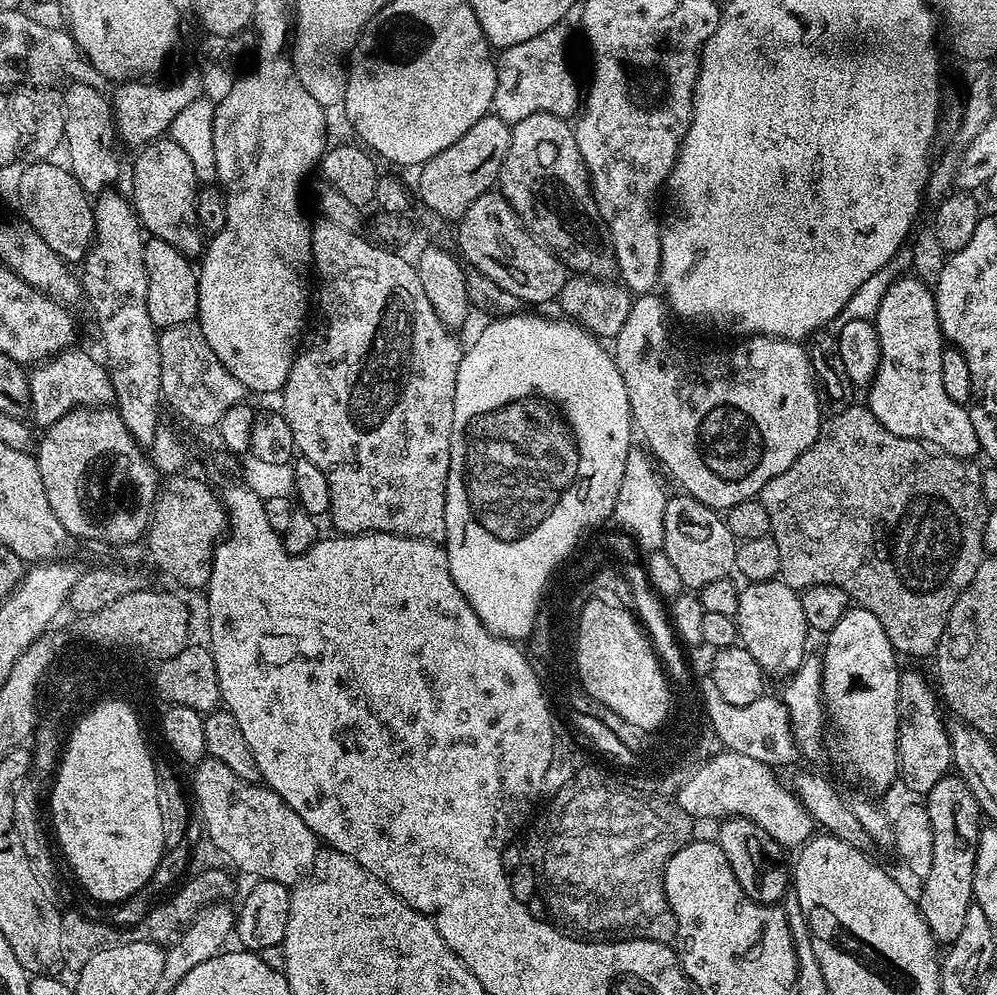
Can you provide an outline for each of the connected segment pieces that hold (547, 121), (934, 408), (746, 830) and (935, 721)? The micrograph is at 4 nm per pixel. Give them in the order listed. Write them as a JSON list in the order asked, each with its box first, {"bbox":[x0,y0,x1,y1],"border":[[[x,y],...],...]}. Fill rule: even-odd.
[{"bbox":[498,112,592,216],"border":[[[535,112],[511,125],[511,136],[508,147],[502,152],[503,158],[504,161],[500,164],[501,184],[498,188],[508,205],[519,216],[532,216],[530,208],[526,206],[528,200],[522,200],[522,192],[532,188],[532,172],[534,176],[538,176],[540,164],[546,180],[554,182],[554,188],[570,192],[570,198],[574,198],[570,200],[570,204],[586,204],[592,196],[590,177],[578,150],[573,125],[567,124],[556,112]]]},{"bbox":[866,274,981,460],"border":[[[904,274],[893,281],[889,289],[886,290],[885,297],[882,298],[881,305],[874,317],[877,336],[880,339],[880,368],[873,377],[870,387],[867,389],[868,400],[866,399],[866,407],[872,411],[874,416],[882,422],[882,426],[886,426],[886,430],[890,430],[894,434],[898,434],[902,438],[910,438],[911,440],[923,440],[925,444],[942,452],[948,452],[952,456],[957,456],[963,460],[972,460],[981,455],[980,443],[978,442],[978,434],[974,434],[974,426],[969,409],[965,405],[954,402],[954,398],[950,398],[950,394],[946,394],[946,390],[942,387],[942,354],[946,347],[944,333],[940,330],[938,322],[938,314],[936,313],[936,297],[933,289],[927,283],[924,283],[915,274]]]},{"bbox":[718,816,790,905],"border":[[[741,816],[721,819],[718,827],[719,846],[726,854],[726,862],[730,862],[730,870],[734,870],[734,878],[738,886],[742,886],[744,893],[758,904],[775,905],[783,901],[790,888],[790,872],[789,869],[788,872],[784,869],[784,864],[780,861],[780,843],[770,838],[770,834],[762,830],[762,826]]]},{"bbox":[898,670,954,794],"border":[[[908,670],[900,673],[900,689],[898,690],[898,702],[900,703],[900,767],[899,775],[904,776],[904,780],[920,794],[926,794],[938,783],[944,776],[949,775],[951,766],[954,764],[954,756],[952,760],[952,740],[948,737],[948,728],[944,725],[944,716],[940,713],[942,709],[942,700],[938,695],[937,689],[933,687],[929,680],[920,672],[908,672]]]}]

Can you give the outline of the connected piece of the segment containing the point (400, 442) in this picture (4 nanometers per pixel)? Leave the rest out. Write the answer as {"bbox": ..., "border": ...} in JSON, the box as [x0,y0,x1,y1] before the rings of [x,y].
{"bbox":[282,218,462,542],"border":[[[320,218],[310,228],[312,247],[310,260],[314,272],[320,275],[320,300],[324,303],[324,316],[328,319],[328,337],[321,352],[304,352],[293,359],[292,369],[282,389],[284,407],[282,413],[293,432],[295,451],[303,459],[314,462],[318,470],[326,473],[330,490],[330,517],[337,533],[363,534],[366,532],[390,532],[394,536],[412,536],[416,540],[433,542],[446,541],[446,486],[452,457],[452,427],[454,426],[454,394],[456,379],[460,369],[462,344],[455,340],[453,333],[438,318],[415,267],[407,264],[400,256],[375,248],[368,240],[363,240],[355,231],[342,230],[334,222]]]}

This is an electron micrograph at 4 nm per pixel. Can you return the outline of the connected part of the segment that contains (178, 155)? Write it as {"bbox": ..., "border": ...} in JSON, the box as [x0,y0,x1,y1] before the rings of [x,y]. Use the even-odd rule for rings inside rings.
{"bbox":[130,136,198,241],"border":[[[168,136],[159,137],[145,143],[132,168],[132,196],[130,202],[140,219],[141,227],[155,239],[164,241],[164,228],[176,232],[176,228],[188,228],[188,220],[198,220],[196,209],[196,189],[198,179],[188,154],[176,141]]]}

